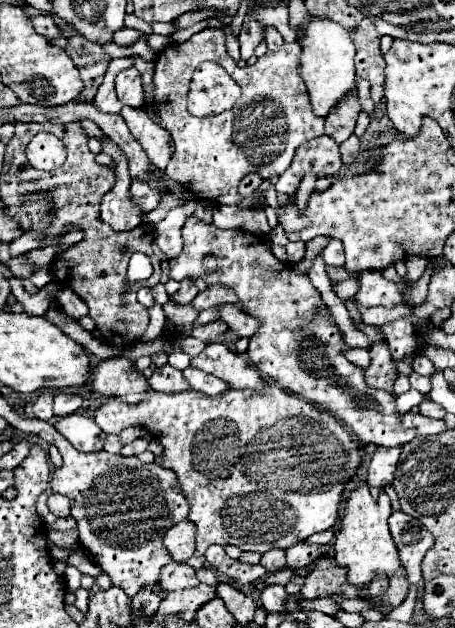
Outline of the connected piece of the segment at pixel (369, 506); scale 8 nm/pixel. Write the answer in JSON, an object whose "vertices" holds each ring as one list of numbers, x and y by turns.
{"vertices":[[360,482,358,488,350,492,350,496,344,500,344,504,346,508,342,512,340,528,334,538,334,558,340,566,348,568,348,582,354,586,366,586,376,574,386,574,390,578,386,596,374,604,378,610,382,610,384,606,396,608,406,598,408,582,406,582,404,568,400,566,396,544,388,530,388,516,392,512,390,498,386,496,386,492,380,492,378,498,372,498,368,486]]}

